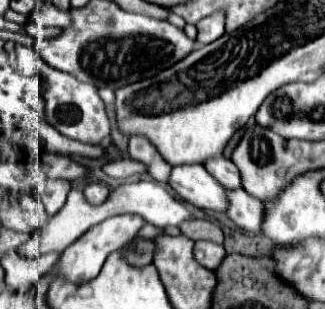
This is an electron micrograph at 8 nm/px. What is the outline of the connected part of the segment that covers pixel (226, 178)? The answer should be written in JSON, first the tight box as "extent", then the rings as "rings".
{"extent":[205,157,243,191],"rings":[[[215,157],[215,159],[209,159],[205,163],[205,169],[229,191],[235,191],[235,189],[241,189],[243,183],[241,183],[241,173],[237,169],[237,165],[227,159],[227,157]]]}

